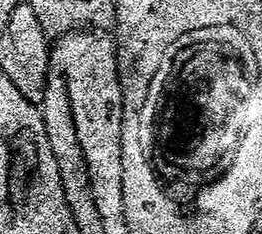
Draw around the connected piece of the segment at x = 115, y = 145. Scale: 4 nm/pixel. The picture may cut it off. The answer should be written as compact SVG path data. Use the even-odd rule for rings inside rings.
M103 31L66 33L58 38L53 49L54 56L59 56L58 64L69 87L69 103L73 103L73 123L77 123L77 139L85 154L85 167L90 167L91 161L123 161L123 88L119 78L119 50L116 42L107 37L110 36Z

